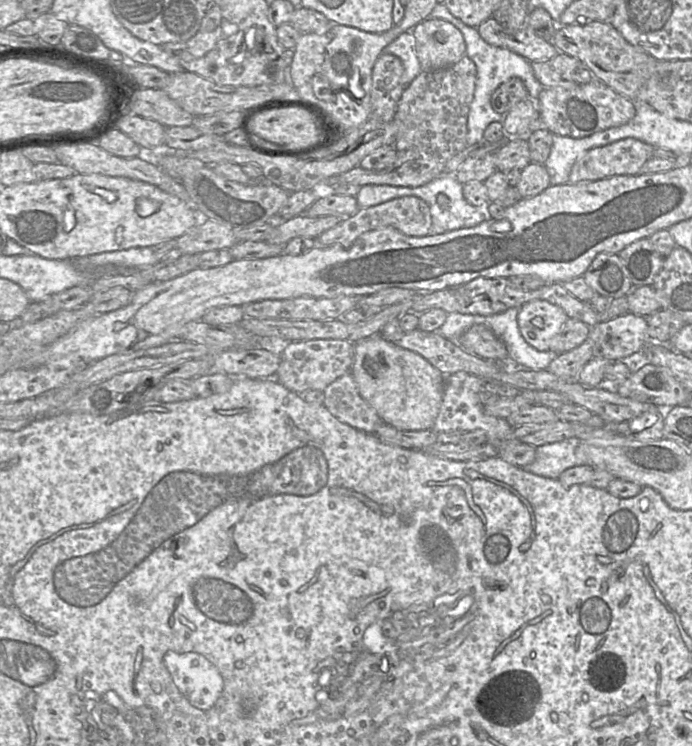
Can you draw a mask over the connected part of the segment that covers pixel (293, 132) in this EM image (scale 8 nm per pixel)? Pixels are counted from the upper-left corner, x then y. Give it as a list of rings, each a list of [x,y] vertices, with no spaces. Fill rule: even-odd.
[[[279,106],[250,118],[251,130],[260,137],[288,149],[302,148],[321,140],[319,121],[299,107]]]

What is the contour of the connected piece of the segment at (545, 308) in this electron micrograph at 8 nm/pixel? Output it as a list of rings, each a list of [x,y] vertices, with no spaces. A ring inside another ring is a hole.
[[[531,300],[518,312],[518,326],[524,340],[538,351],[548,351],[551,340],[560,333],[568,316],[546,300]]]

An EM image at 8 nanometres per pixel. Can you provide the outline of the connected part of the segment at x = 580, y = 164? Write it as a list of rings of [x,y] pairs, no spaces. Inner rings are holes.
[[[635,138],[621,139],[603,147],[592,148],[572,167],[569,183],[601,180],[618,175],[637,175],[641,167],[653,157],[654,147]]]

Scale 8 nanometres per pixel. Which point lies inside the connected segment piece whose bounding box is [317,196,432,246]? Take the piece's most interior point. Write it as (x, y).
(410, 215)

